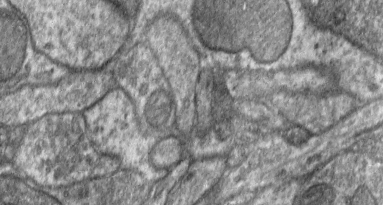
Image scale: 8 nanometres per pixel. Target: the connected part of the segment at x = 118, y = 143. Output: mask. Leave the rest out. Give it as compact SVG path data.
M114 87L98 102L82 112L89 138L94 147L102 154L119 158L121 168L140 173L146 180L155 183L170 172L169 168L158 168L151 162L150 154L160 140L169 136L181 136L175 128L161 133L144 133L140 129L135 107L128 94L121 87Z

